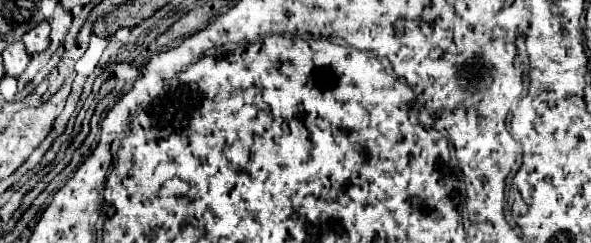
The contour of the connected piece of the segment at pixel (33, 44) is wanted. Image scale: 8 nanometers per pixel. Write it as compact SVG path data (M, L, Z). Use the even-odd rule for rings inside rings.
M47 21L39 23L37 27L33 27L29 33L23 35L23 43L27 47L27 53L29 55L35 55L35 53L43 53L43 49L47 49L47 45L51 43L51 27L47 25Z

